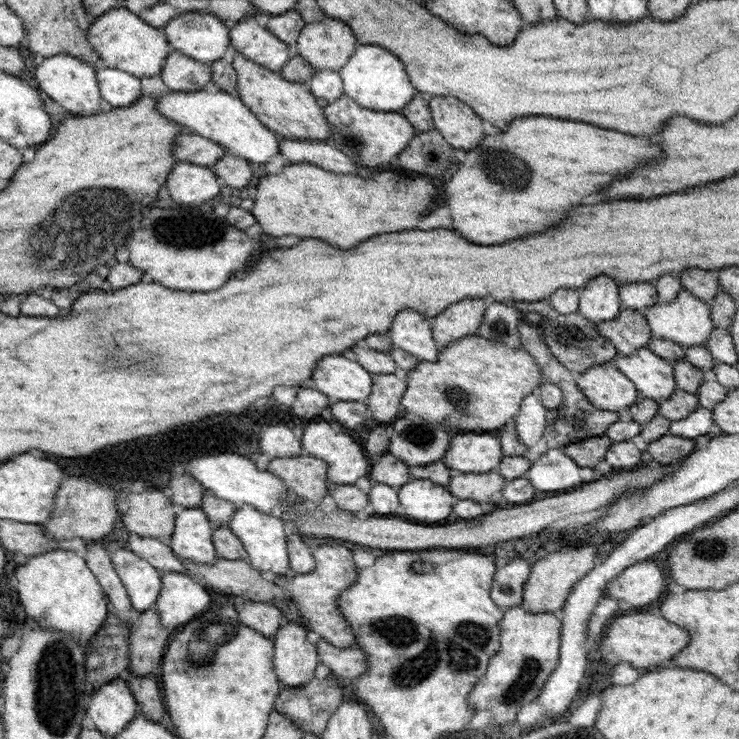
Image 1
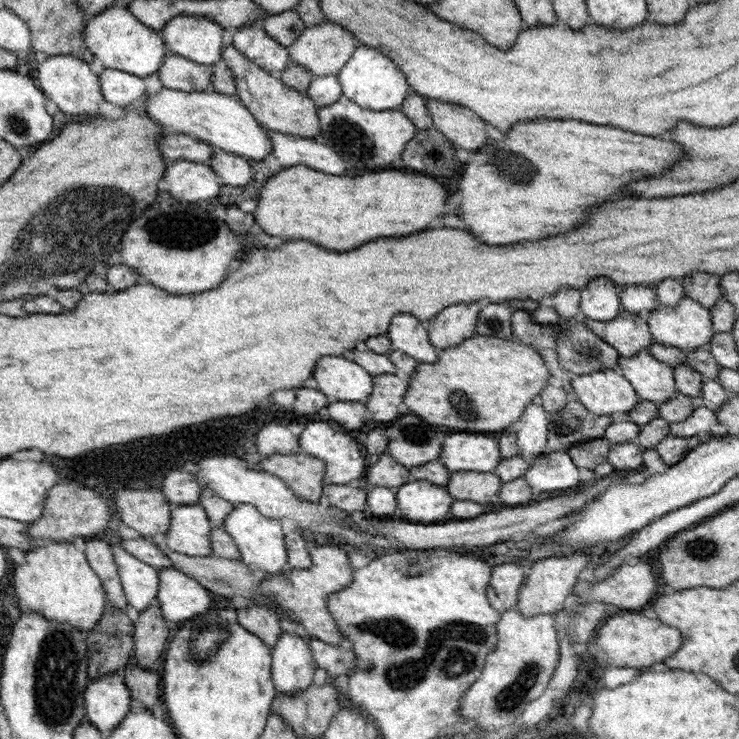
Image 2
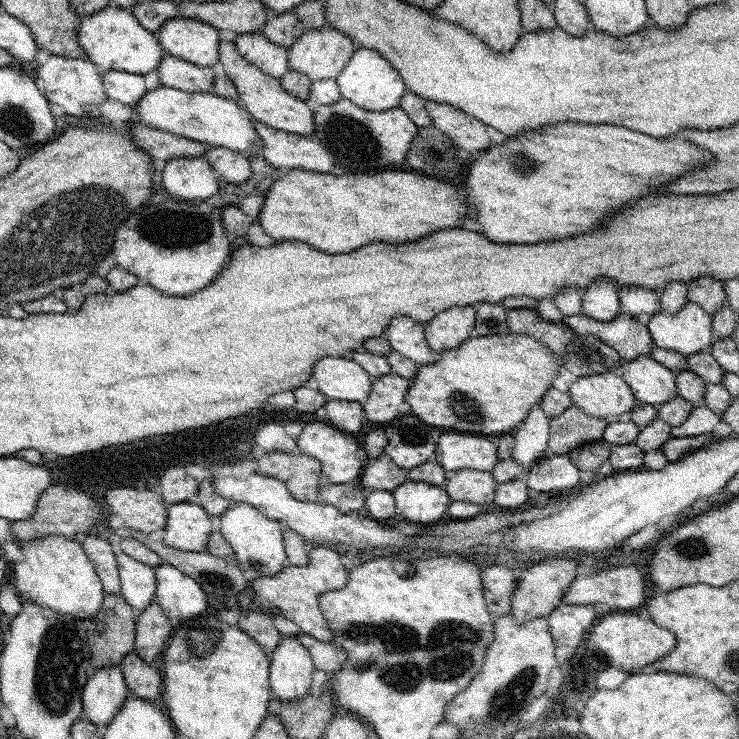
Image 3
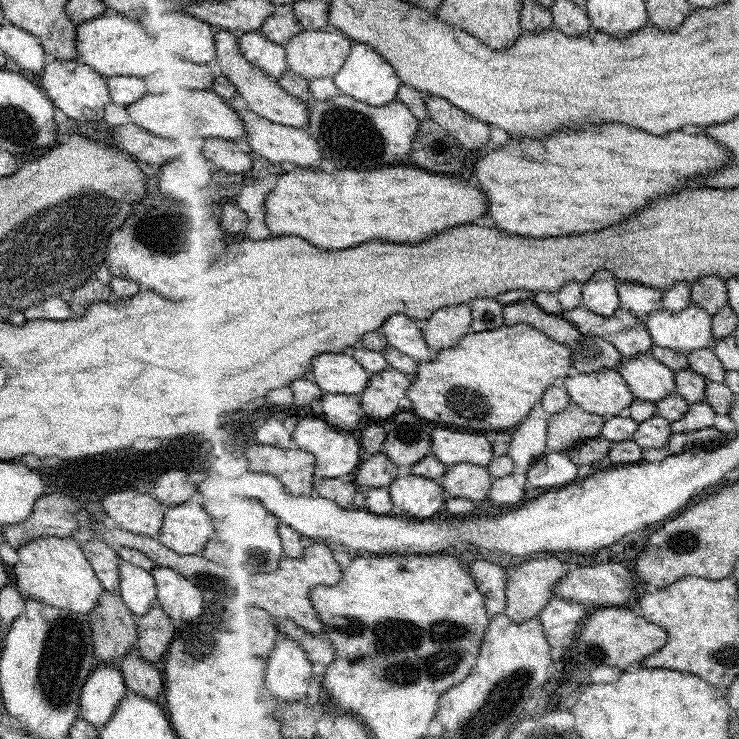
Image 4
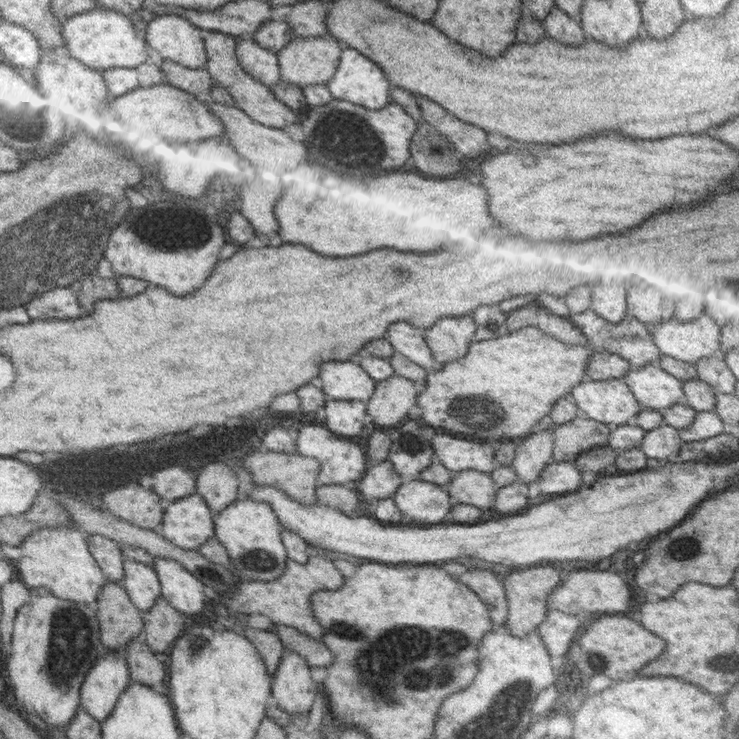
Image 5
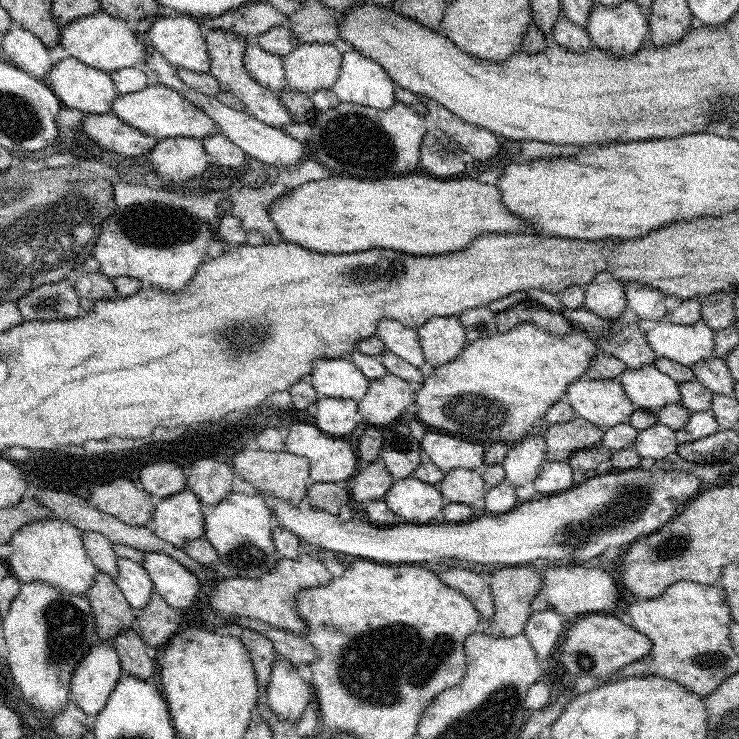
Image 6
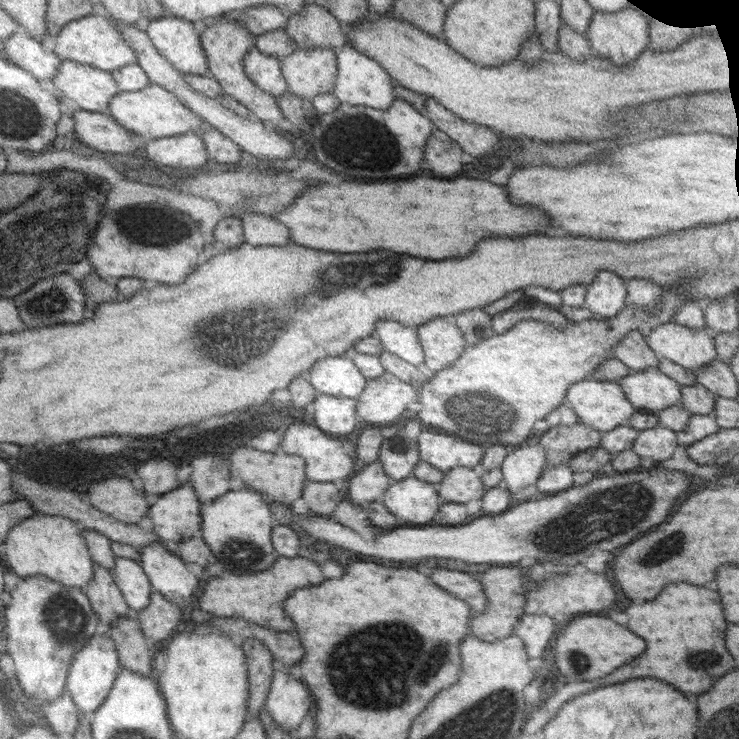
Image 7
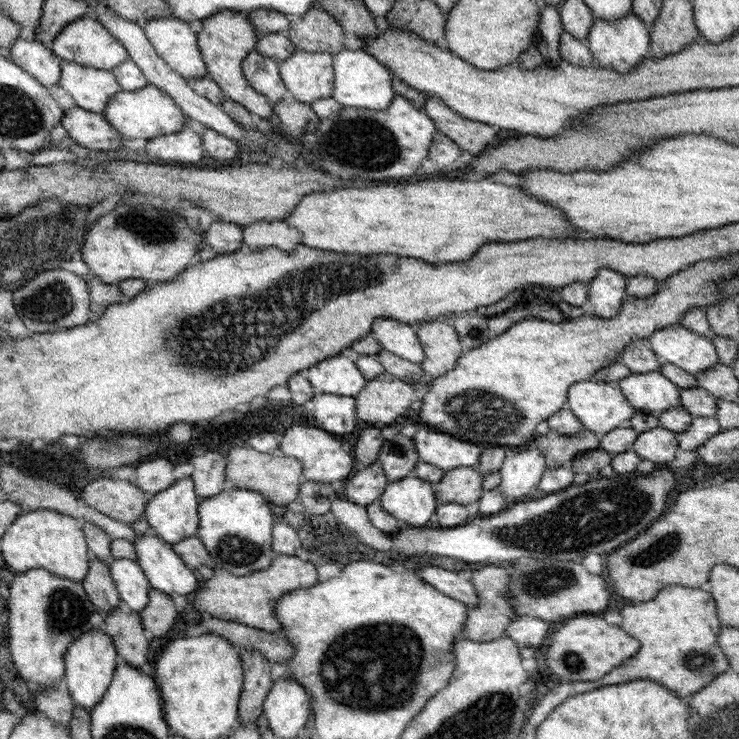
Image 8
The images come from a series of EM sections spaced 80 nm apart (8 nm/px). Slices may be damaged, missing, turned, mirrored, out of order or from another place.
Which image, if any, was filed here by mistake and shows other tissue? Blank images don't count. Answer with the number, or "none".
none

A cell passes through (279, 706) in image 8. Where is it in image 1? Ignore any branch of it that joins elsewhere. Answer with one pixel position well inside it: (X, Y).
(296, 658)

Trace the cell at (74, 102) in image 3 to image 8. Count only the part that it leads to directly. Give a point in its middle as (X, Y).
(92, 88)

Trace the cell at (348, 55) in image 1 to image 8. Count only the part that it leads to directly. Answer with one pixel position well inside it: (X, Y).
(308, 76)

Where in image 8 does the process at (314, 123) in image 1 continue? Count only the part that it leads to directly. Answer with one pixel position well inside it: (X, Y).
(226, 39)

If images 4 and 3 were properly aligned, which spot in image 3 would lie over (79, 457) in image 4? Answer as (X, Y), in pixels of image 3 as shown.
(78, 452)

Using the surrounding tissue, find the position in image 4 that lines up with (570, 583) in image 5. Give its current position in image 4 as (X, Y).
(563, 576)

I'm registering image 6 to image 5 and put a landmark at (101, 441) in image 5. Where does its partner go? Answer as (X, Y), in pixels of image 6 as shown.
(95, 439)

